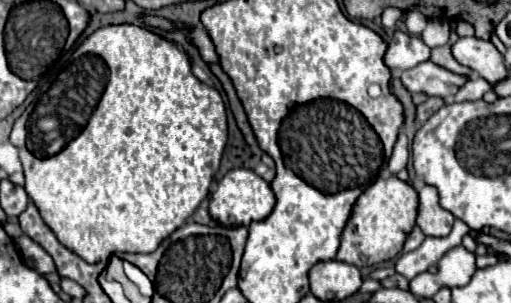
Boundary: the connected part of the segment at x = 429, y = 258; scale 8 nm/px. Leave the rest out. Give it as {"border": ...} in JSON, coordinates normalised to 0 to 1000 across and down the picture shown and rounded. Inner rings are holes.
{"border":[[[892,726],[892,733],[888,733],[888,752],[885,752],[885,766],[881,766],[877,779],[869,779],[869,785],[838,779],[838,785],[826,799],[822,818],[787,838],[787,845],[779,851],[779,865],[775,865],[775,878],[771,878],[775,898],[783,898],[791,917],[806,924],[814,904],[834,898],[841,878],[853,878],[853,871],[861,865],[861,851],[865,851],[881,818],[896,812],[900,792],[904,792],[904,779],[916,772],[916,766],[920,766],[920,752],[916,752],[908,733]]]}

